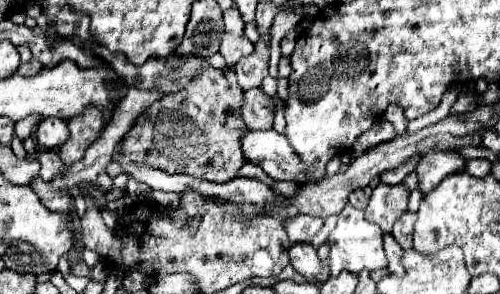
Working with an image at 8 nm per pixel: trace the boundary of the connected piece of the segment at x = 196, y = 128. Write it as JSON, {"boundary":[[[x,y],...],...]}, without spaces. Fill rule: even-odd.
{"boundary":[[[206,66],[206,70],[190,82],[190,86],[176,94],[162,96],[138,116],[132,130],[116,148],[114,160],[120,164],[144,162],[170,174],[182,172],[210,182],[228,182],[246,162],[238,146],[238,138],[242,136],[242,130],[246,130],[244,122],[238,118],[240,104],[242,90],[236,82],[236,74],[232,70]],[[220,76],[234,76],[234,94],[230,92],[230,84],[224,84],[224,80],[220,84],[216,80]]]}

